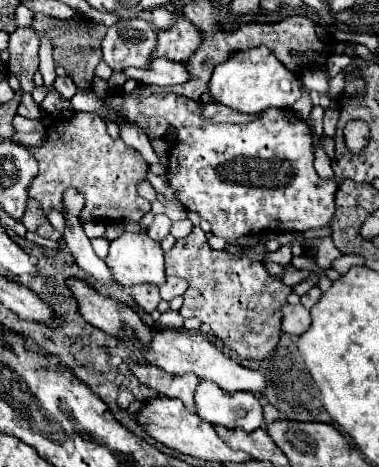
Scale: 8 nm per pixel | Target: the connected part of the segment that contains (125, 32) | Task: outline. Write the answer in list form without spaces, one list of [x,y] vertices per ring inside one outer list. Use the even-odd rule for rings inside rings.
[[[122,19],[120,23],[116,23],[114,27],[108,29],[104,41],[102,41],[102,61],[106,65],[110,65],[114,71],[124,71],[128,67],[138,67],[138,69],[146,69],[152,61],[152,55],[156,51],[156,29],[146,23],[144,19]]]

